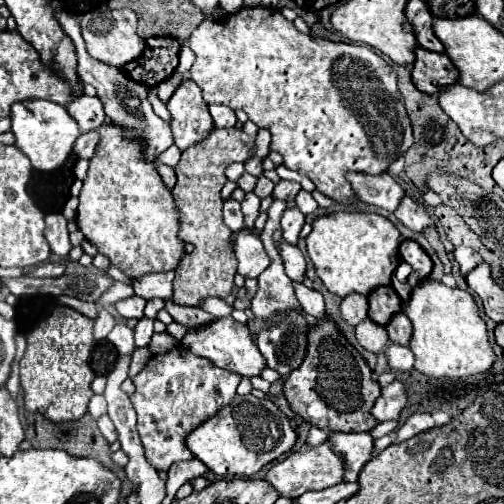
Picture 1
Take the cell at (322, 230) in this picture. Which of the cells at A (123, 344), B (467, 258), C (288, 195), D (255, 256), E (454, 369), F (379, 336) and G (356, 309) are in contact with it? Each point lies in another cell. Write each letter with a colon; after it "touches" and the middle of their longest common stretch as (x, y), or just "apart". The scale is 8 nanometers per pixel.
A: apart
B: apart
C: apart
D: apart
E: touches (396, 292)
F: touches (374, 321)
G: touches (360, 294)

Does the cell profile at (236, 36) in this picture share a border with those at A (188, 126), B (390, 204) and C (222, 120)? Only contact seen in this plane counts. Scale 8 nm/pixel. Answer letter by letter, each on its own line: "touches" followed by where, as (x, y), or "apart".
A: touches (200, 88)
B: touches (363, 173)
C: touches (223, 104)

